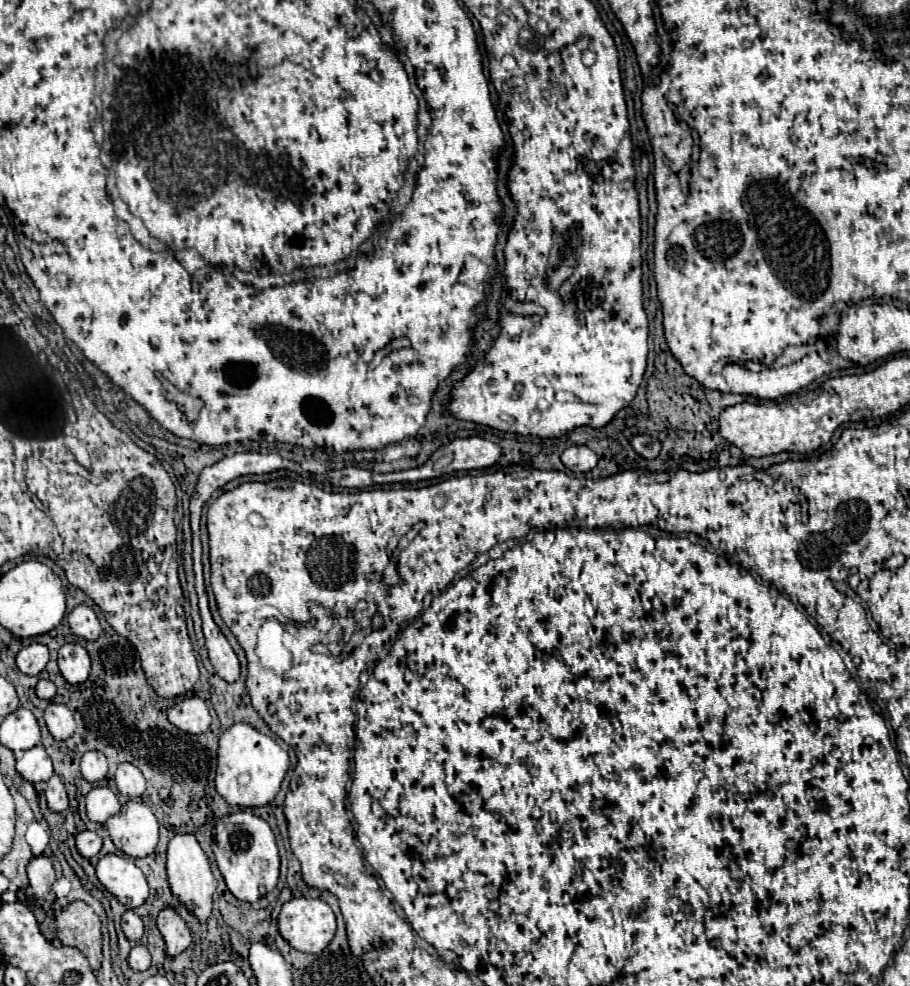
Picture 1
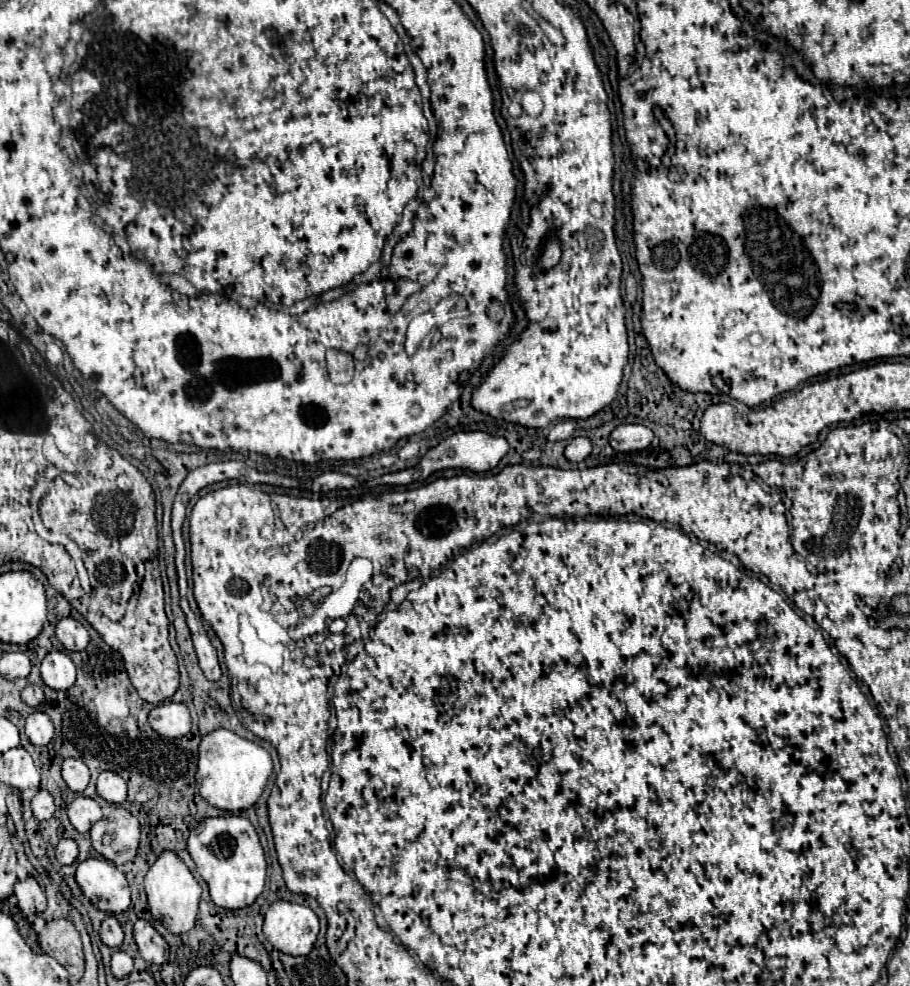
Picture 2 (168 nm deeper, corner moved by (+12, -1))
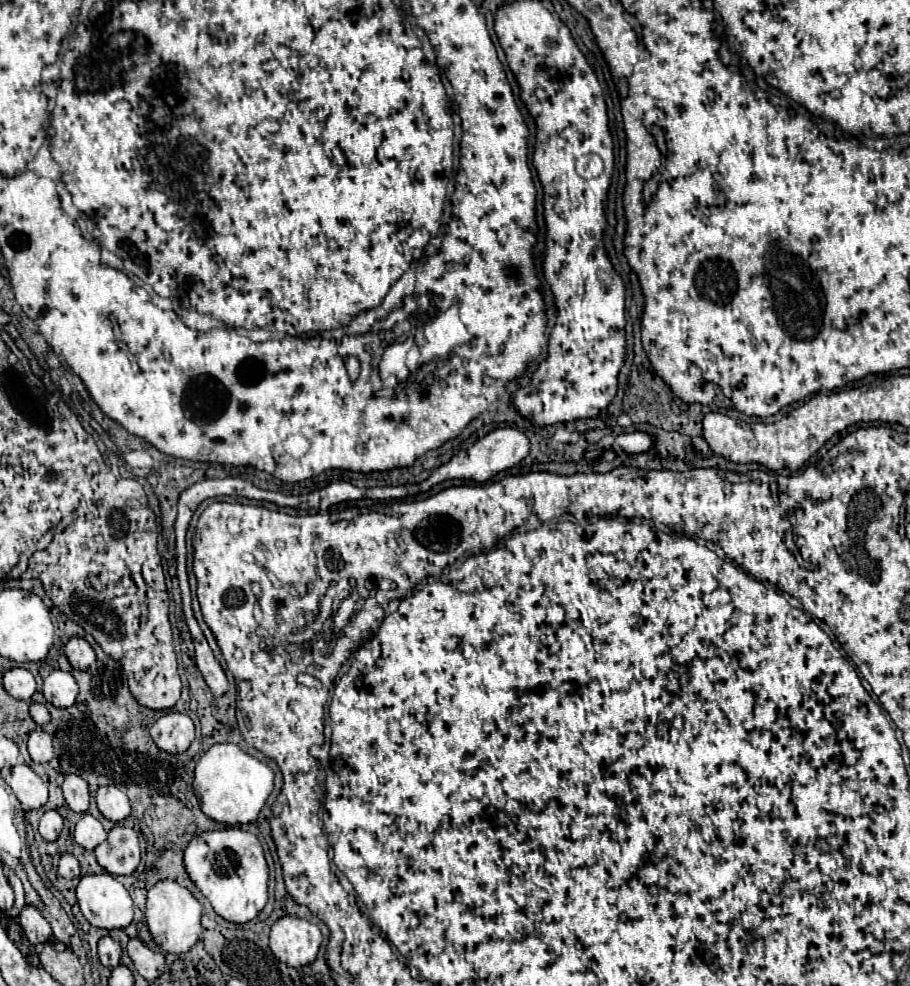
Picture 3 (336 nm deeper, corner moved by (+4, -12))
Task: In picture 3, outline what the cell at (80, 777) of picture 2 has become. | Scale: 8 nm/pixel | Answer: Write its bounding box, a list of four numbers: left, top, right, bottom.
[63,774,89,812]

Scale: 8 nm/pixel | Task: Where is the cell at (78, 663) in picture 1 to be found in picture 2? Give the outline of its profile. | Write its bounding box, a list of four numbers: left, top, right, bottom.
[41,651,75,691]

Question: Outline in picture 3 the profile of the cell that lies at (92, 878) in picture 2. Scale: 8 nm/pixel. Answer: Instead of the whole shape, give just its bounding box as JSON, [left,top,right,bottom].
[77,874,133,930]

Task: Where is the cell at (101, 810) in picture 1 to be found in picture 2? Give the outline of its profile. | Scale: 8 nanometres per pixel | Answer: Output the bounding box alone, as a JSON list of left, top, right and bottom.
[67,795,103,835]

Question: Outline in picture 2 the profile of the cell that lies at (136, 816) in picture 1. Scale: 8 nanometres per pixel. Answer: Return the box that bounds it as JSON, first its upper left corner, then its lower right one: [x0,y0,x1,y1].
[89,807,139,865]

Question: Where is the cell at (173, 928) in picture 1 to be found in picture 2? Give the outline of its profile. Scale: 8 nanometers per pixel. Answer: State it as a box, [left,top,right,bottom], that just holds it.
[133,919,169,965]

